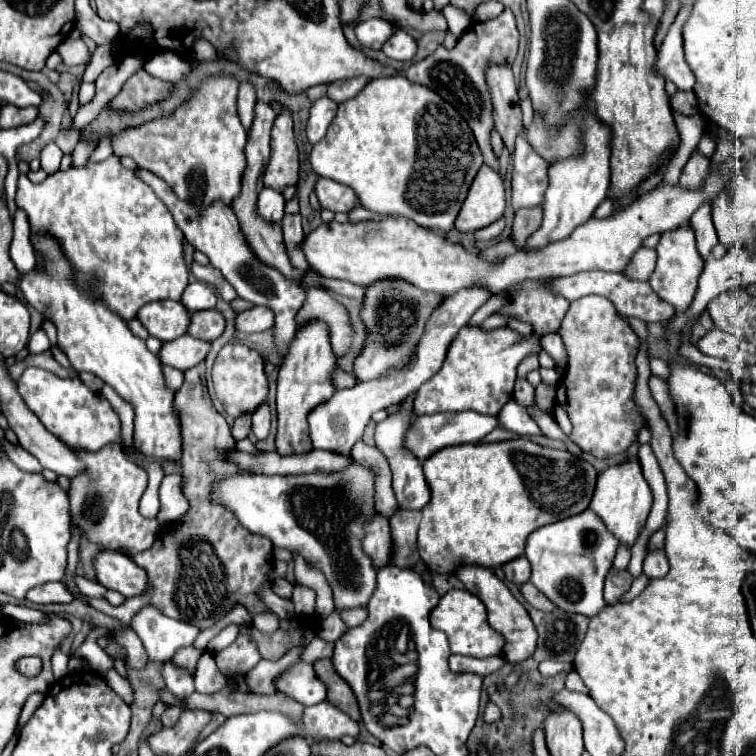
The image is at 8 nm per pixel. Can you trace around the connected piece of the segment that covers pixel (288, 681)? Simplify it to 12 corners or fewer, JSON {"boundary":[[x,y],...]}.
{"boundary":[[300,658],[276,676],[276,690],[300,704],[326,700],[314,666]]}

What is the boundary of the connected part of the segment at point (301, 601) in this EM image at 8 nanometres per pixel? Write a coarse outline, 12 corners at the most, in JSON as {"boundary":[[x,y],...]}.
{"boundary":[[295,585],[292,602],[296,615],[315,614],[316,593]]}

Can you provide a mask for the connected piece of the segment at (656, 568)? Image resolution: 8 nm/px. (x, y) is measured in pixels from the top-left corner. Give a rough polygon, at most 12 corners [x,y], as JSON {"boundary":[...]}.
{"boundary":[[650,552],[644,558],[644,574],[660,578],[668,572],[664,552]]}

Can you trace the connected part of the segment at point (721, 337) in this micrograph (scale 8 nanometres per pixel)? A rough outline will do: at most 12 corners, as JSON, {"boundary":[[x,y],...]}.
{"boundary":[[714,328],[700,342],[698,350],[716,358],[730,358],[738,340]]}

